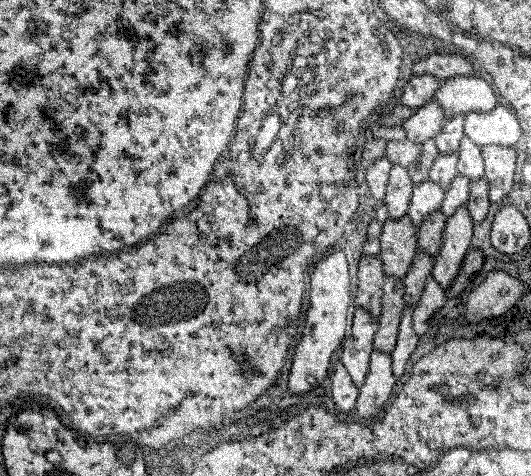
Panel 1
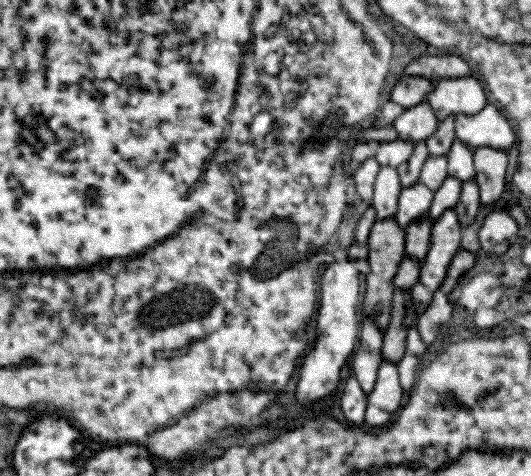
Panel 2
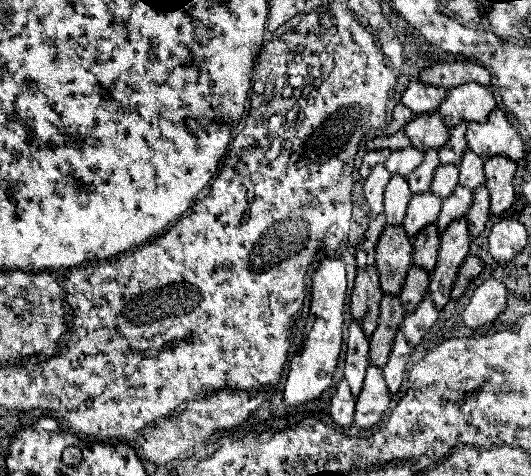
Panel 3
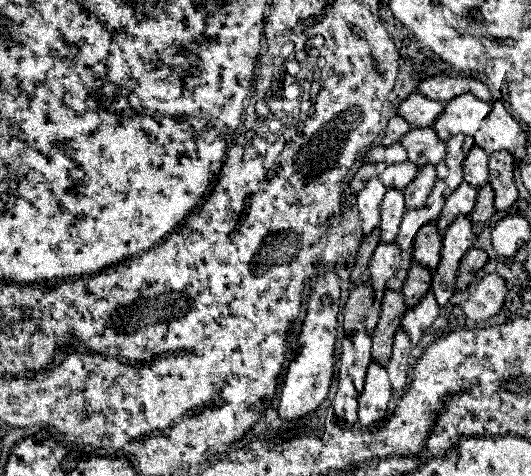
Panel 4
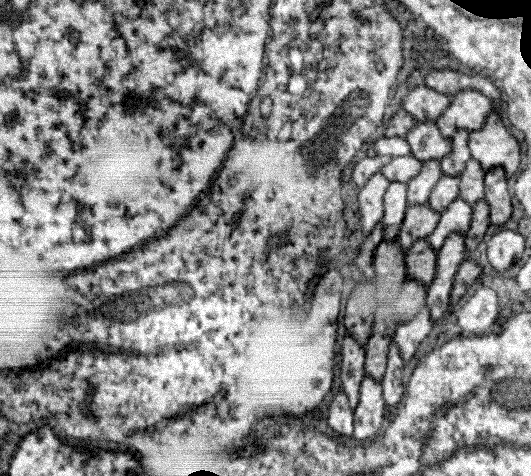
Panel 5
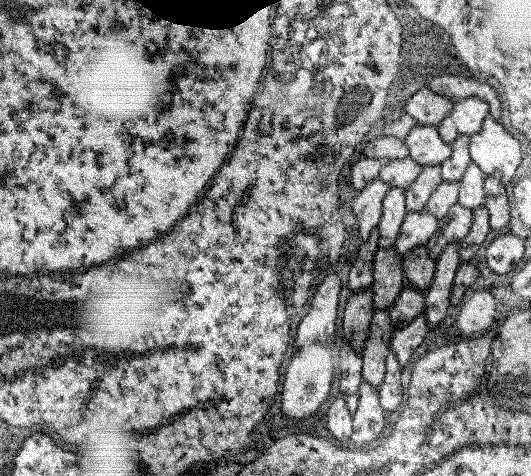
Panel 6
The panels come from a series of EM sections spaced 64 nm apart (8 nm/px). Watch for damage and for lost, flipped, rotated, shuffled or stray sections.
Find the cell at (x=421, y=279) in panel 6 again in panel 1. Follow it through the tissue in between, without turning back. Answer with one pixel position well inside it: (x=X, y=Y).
(x=430, y=234)

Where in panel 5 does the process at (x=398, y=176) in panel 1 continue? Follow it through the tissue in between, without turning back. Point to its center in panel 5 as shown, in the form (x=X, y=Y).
(x=396, y=200)

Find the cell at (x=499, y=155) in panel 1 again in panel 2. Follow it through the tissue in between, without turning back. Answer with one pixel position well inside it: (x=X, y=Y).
(x=490, y=164)

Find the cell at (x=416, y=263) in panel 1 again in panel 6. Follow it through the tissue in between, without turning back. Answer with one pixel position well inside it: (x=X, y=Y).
(x=410, y=305)

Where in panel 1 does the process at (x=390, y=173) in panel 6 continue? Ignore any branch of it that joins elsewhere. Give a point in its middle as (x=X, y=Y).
(x=404, y=153)

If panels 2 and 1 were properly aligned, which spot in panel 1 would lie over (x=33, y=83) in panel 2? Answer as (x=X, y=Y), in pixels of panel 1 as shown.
(x=43, y=86)

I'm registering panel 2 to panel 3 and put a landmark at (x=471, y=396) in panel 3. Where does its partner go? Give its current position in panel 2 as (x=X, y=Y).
(x=481, y=399)

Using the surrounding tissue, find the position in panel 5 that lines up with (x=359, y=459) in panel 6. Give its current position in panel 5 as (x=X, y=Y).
(x=359, y=459)

